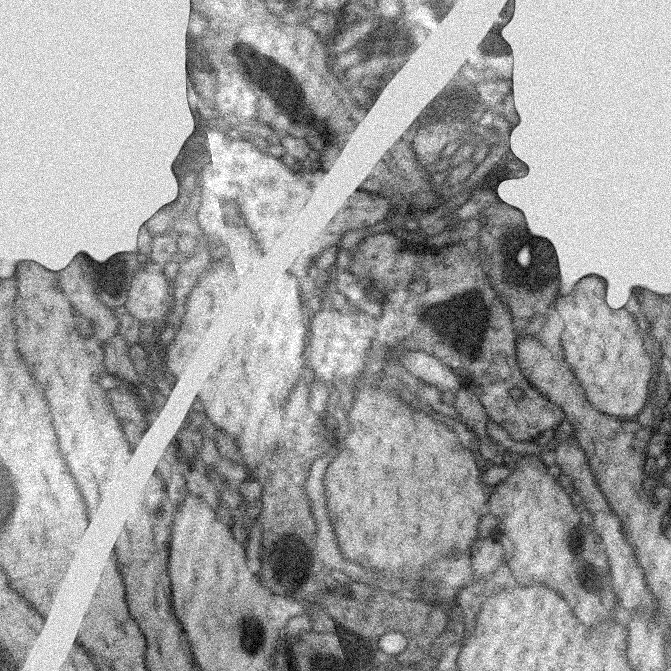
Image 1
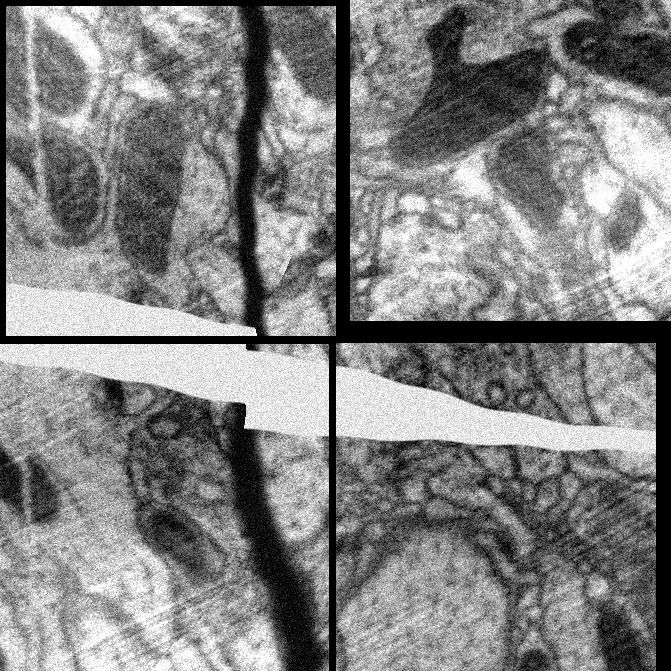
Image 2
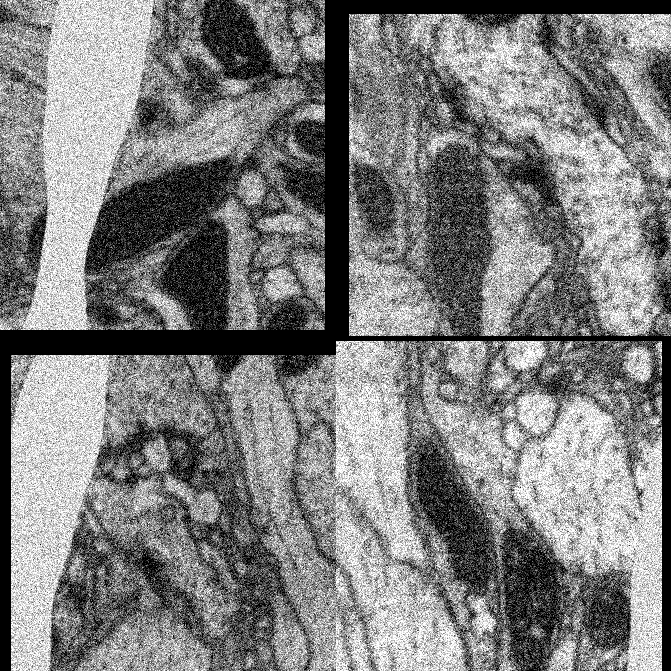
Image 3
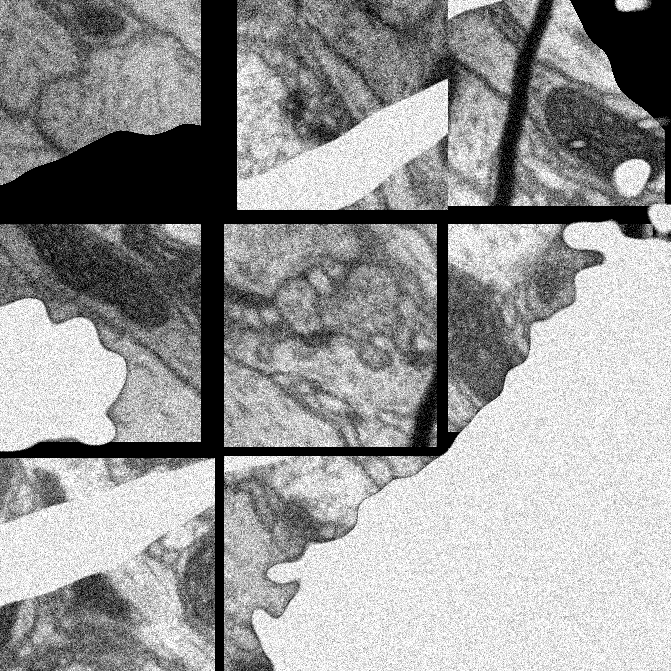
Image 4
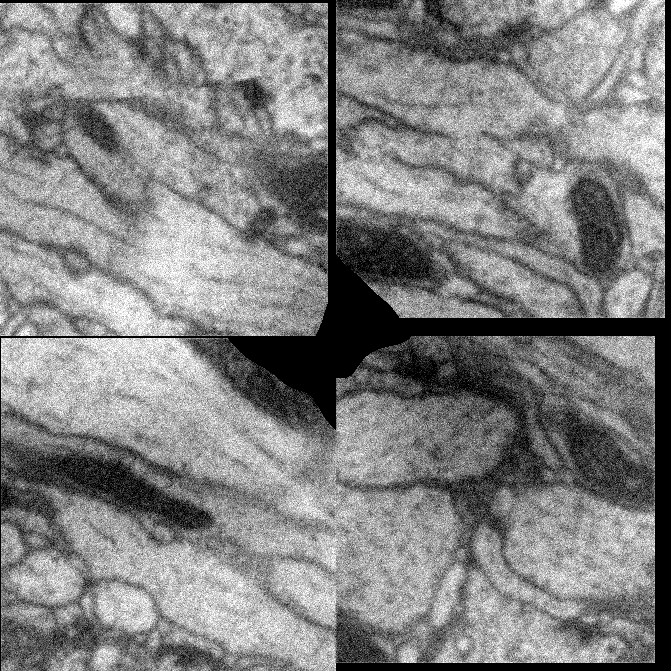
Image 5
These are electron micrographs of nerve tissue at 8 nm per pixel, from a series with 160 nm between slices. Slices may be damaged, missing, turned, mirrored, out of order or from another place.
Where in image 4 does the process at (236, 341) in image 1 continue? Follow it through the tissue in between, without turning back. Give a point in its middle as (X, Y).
(252, 428)

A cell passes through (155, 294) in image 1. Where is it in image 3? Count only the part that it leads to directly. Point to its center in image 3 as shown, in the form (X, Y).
(537, 410)

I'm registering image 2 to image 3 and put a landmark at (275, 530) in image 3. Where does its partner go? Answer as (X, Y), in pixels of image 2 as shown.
(581, 466)

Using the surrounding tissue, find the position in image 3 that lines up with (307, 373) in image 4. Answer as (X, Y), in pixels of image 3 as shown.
(90, 506)

